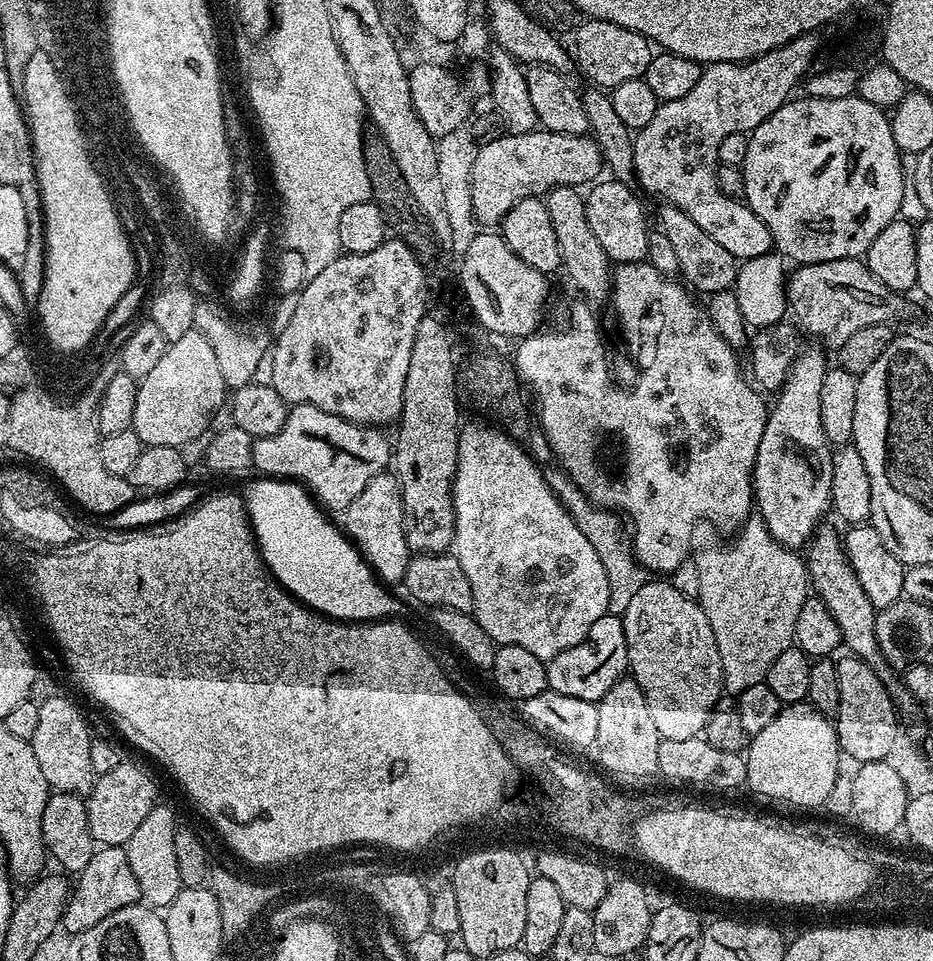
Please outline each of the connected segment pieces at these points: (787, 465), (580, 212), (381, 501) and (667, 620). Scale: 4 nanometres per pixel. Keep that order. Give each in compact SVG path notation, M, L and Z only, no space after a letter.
M806 347L800 350L788 377L768 410L766 430L758 442L758 454L752 467L754 508L770 534L782 546L800 550L821 527L824 515L829 515L832 495L833 445L822 430L822 378L826 371L825 349Z
M575 187L553 188L551 192L547 193L546 203L550 210L550 222L554 225L554 234L558 237L563 271L568 271L573 286L585 296L581 297L596 305L602 303L603 300L605 303L609 299L612 291L614 265L608 259L606 250L602 250L594 230L590 230L590 218L586 218L585 197L581 193L579 196L576 192L579 191Z
M385 470L370 478L370 482L366 482L365 488L362 489L362 494L358 494L358 498L354 498L354 502L344 508L342 519L343 531L375 575L385 585L399 585L408 569L410 549L404 529L402 490L395 475Z
M652 578L631 599L622 619L626 630L630 676L638 682L638 686L642 686L642 694L646 694L646 706L650 706L650 718L654 718L654 726L658 726L660 739L679 740L700 736L712 709L722 699L724 686L718 645L706 614L695 599L680 593L672 582Z

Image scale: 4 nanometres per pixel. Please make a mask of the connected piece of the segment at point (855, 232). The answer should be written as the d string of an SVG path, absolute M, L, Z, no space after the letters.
M859 94L846 98L814 98L805 95L804 100L789 99L787 104L782 105L766 122L762 122L748 136L748 149L746 150L746 162L742 166L744 173L744 191L742 199L762 222L766 222L766 230L770 230L775 251L789 261L796 260L797 265L817 264L818 262L830 262L831 260L854 260L863 257L868 251L870 242L886 230L891 220L901 215L900 203L904 200L904 188L906 192L906 168L900 165L902 153L899 146L894 142L892 133L892 121L886 115L885 109L866 102Z

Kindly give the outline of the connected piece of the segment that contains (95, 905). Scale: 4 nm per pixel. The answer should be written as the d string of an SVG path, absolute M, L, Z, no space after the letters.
M120 846L97 847L96 853L90 858L90 862L86 862L86 870L82 870L75 877L75 880L74 887L71 889L68 898L68 905L64 908L62 917L63 931L68 931L68 934L90 930L90 926L98 926L98 922L102 922L102 918L114 914L114 910L122 910L126 906L130 906L140 900L138 878L134 874L134 870L130 870L127 851Z

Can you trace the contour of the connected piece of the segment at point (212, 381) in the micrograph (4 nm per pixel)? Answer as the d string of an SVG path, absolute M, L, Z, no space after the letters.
M195 330L187 332L182 334L182 338L171 341L161 361L146 376L141 377L137 385L132 429L138 434L143 445L183 447L184 444L203 434L223 400L225 403L227 394L228 387L222 378L221 370L218 368L218 358L215 357L210 342L206 342L201 332Z

